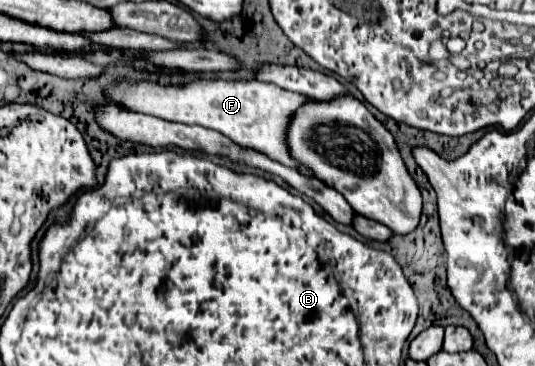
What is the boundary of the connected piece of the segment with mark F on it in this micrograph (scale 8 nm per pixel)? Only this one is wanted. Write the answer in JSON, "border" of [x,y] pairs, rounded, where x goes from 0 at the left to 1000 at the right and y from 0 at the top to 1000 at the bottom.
{"border":[[[364,219],[353,235],[301,235],[301,230],[222,230],[200,240],[200,262],[211,279],[230,284],[237,301],[282,311],[320,333],[342,339],[372,339],[394,355],[421,366],[428,383],[447,393],[450,404],[465,404],[495,421],[499,432],[559,464],[566,481],[585,486],[585,470],[570,459],[559,437],[544,432],[536,399],[536,355],[544,322],[559,301],[559,290],[581,279],[585,268],[529,246],[514,230],[499,224],[421,224],[421,219]]]}

